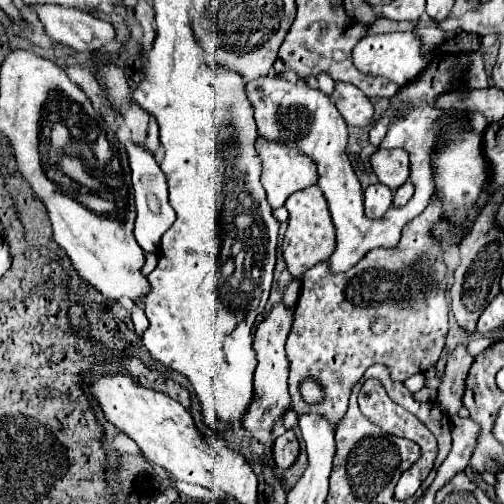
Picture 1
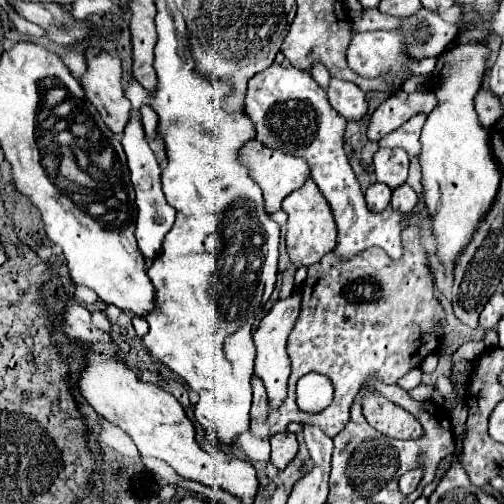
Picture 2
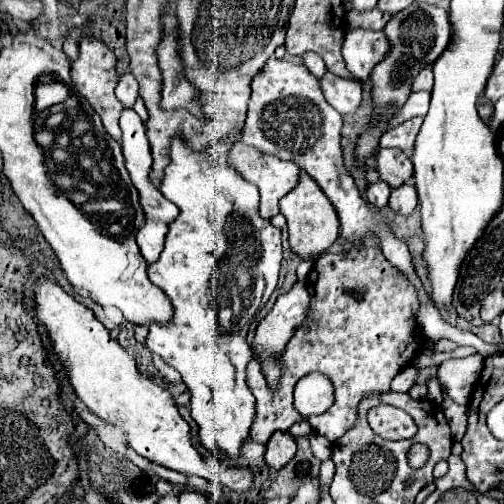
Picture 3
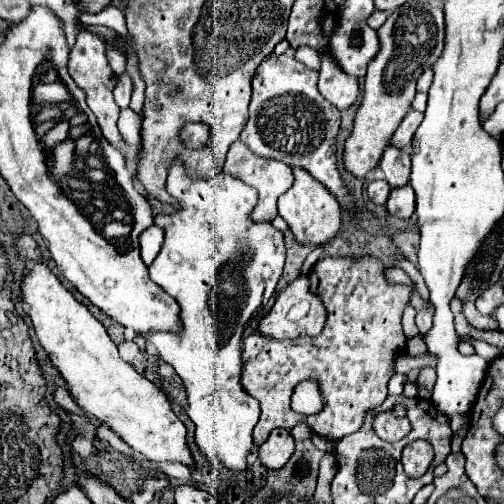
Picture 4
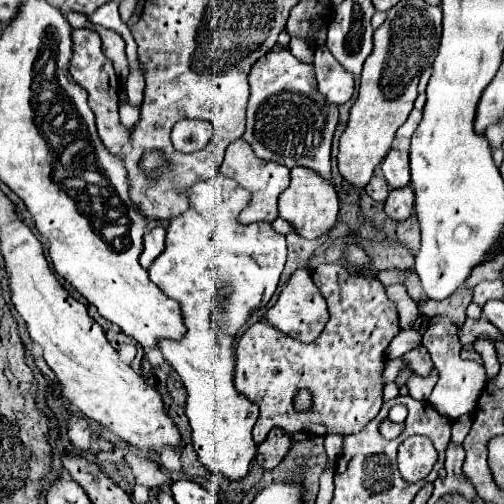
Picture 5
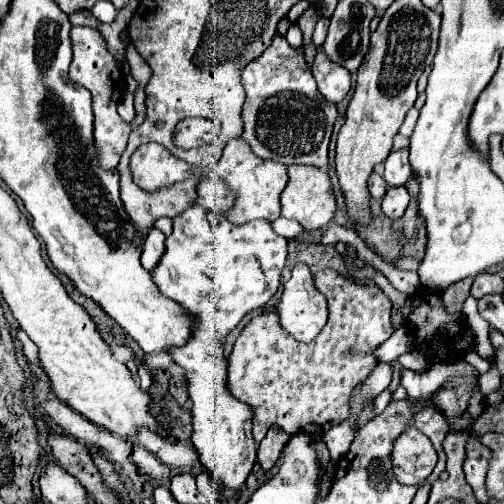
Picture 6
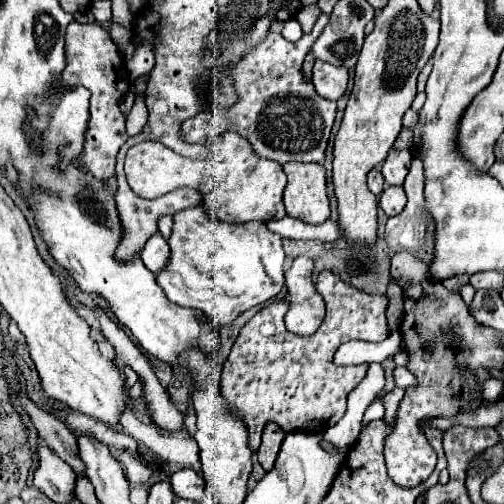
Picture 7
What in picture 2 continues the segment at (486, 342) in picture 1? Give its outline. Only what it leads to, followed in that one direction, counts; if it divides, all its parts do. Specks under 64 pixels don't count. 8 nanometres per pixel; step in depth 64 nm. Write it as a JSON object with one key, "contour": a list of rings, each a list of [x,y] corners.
{"contour":[[[470,340],[464,343],[458,352],[454,352],[452,355],[452,362],[457,362],[460,360],[472,360],[480,357],[480,354],[486,350],[486,346],[483,340],[475,341]]]}

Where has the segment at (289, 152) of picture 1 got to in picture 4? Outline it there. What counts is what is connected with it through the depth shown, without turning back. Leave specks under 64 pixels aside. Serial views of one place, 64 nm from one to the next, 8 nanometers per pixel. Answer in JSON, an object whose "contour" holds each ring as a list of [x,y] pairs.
{"contour":[[[236,140],[228,154],[226,154],[226,164],[224,164],[224,172],[234,176],[234,178],[240,178],[242,182],[246,182],[248,186],[256,188],[258,190],[258,204],[252,212],[252,218],[254,220],[260,220],[260,222],[270,222],[278,216],[278,210],[276,210],[276,200],[278,196],[282,196],[290,184],[294,182],[294,174],[292,174],[292,168],[284,162],[278,162],[278,160],[268,160],[268,158],[260,158],[256,156],[254,152],[250,152],[240,140]]]}

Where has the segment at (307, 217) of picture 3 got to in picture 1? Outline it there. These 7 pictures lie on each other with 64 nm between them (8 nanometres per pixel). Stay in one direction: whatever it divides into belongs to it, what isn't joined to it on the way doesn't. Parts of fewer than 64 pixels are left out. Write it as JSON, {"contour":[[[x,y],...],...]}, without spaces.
{"contour":[[[310,186],[306,190],[292,194],[286,200],[286,208],[290,212],[290,218],[288,218],[288,230],[282,242],[282,254],[286,260],[288,272],[294,278],[300,278],[308,268],[316,266],[318,262],[326,262],[328,256],[334,252],[334,224],[330,220],[324,194],[320,192],[318,186]]]}

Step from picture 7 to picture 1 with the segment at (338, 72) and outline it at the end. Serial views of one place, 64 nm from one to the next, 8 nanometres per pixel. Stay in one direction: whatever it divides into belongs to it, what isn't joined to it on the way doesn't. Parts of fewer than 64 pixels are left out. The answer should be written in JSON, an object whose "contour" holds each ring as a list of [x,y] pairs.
{"contour":[[[338,82],[332,94],[332,102],[336,104],[338,112],[342,114],[348,126],[366,128],[374,122],[374,108],[370,100],[352,84]]]}

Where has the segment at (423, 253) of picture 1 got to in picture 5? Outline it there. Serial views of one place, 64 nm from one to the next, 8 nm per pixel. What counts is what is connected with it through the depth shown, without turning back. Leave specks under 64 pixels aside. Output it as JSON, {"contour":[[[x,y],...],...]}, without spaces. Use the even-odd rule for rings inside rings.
{"contour":[[[320,264],[312,270],[312,280],[318,280],[318,290],[324,296],[330,320],[324,328],[324,332],[310,344],[304,344],[300,340],[292,340],[274,328],[270,328],[264,322],[252,324],[240,338],[236,348],[236,390],[256,402],[260,406],[260,418],[254,426],[254,440],[260,444],[268,432],[278,426],[286,430],[288,434],[294,434],[298,430],[312,432],[316,436],[326,434],[356,434],[360,432],[368,420],[372,420],[382,402],[382,390],[384,390],[384,364],[386,364],[386,348],[392,342],[392,338],[400,332],[398,326],[398,308],[388,298],[382,282],[374,276],[366,276],[362,272],[356,272],[352,268],[346,268],[342,264]],[[300,388],[308,388],[314,396],[314,404],[308,412],[298,412],[294,408],[294,394]]]}

